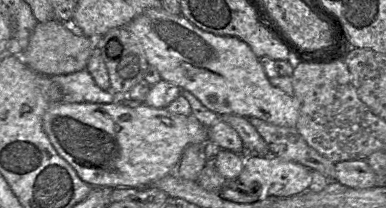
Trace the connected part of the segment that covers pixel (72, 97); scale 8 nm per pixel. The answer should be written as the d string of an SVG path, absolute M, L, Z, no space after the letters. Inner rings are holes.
M85 69L71 74L50 76L61 88L64 103L112 103L114 94L101 89Z

